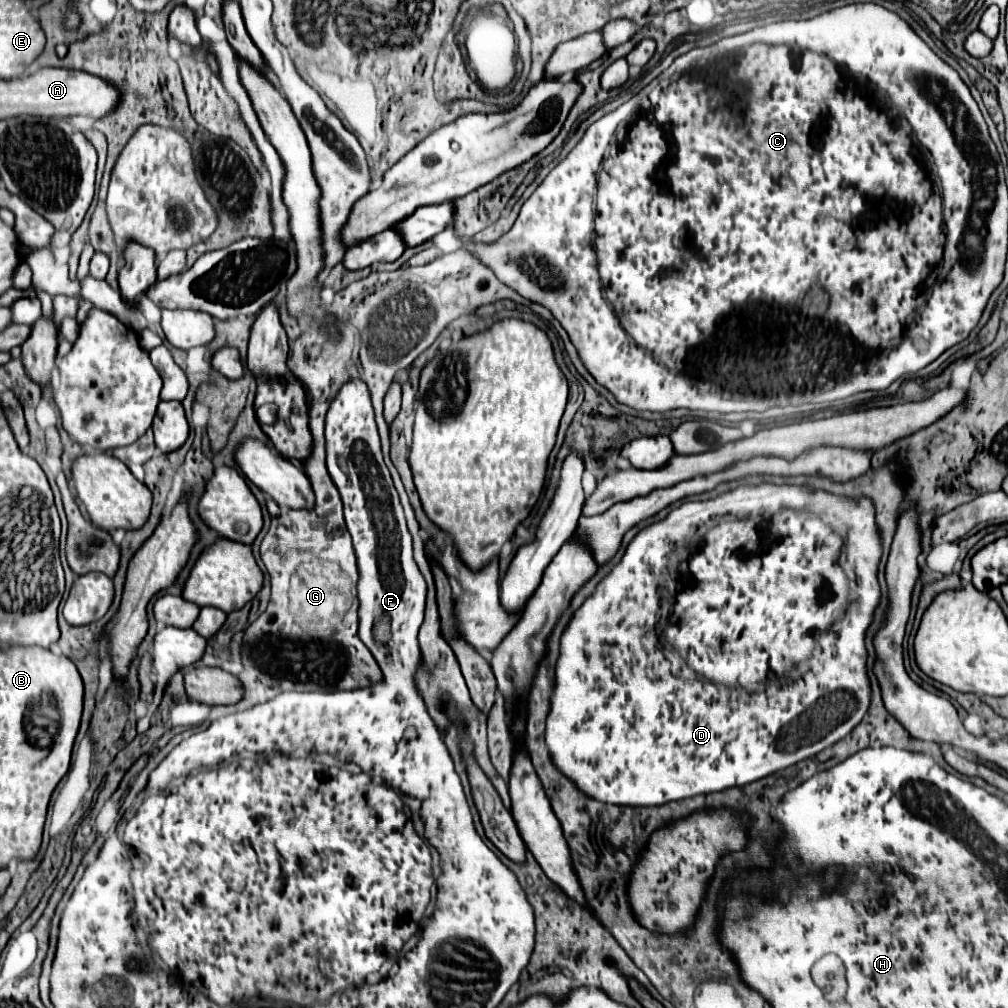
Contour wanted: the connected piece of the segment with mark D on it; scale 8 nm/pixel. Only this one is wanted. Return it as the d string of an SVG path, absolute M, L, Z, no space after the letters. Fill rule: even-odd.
M760 483L750 487L736 487L724 495L718 495L716 499L708 499L704 503L700 501L688 501L682 507L668 513L666 519L656 521L648 527L644 527L628 545L624 557L620 563L606 575L592 595L576 609L572 619L562 631L560 637L560 655L556 661L556 685L550 693L550 713L546 717L546 747L550 753L550 759L554 767L570 779L586 797L600 801L600 803L612 803L622 807L656 807L670 801L680 801L696 795L708 795L716 791L724 791L738 785L754 783L762 777L768 777L776 771L782 771L802 759L814 757L826 747L834 745L836 741L842 741L850 731L860 725L862 717L870 709L870 679L866 669L866 629L874 621L874 611L880 603L880 587L878 587L878 565L882 556L882 537L876 523L876 509L874 501L866 495L860 497L846 497L846 495L832 495L828 491L814 491L810 487L796 485L774 485L774 483ZM832 525L844 525L846 534L844 541L842 535L832 529ZM675 546L675 553L687 555L676 557L672 563L666 562ZM664 579L676 579L676 595L674 605L670 609L668 621L662 627L660 617L657 615L661 603L664 602L666 589ZM864 611L864 625L860 623L860 613ZM660 629L662 639L666 645L670 645L682 662L674 657L672 649L665 649L660 641ZM800 671L802 675L792 679L792 673ZM768 695L776 695L782 703L780 705L768 705Z

